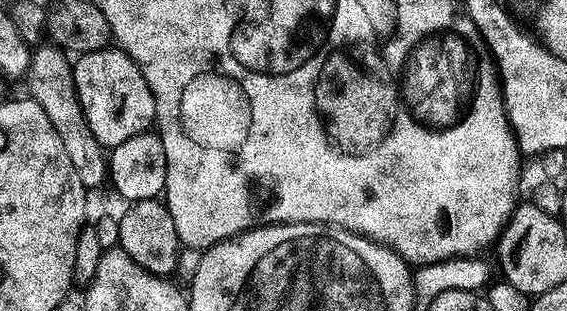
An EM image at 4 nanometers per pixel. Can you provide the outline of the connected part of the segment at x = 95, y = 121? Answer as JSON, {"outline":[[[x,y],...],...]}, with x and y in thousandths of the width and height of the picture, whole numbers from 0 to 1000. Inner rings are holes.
{"outline":[[[192,145],[139,180],[127,203],[127,228],[152,395],[182,476],[215,466],[215,453],[273,399],[272,299],[265,299],[265,273],[257,273],[257,248],[250,248],[243,209],[210,151]]]}

